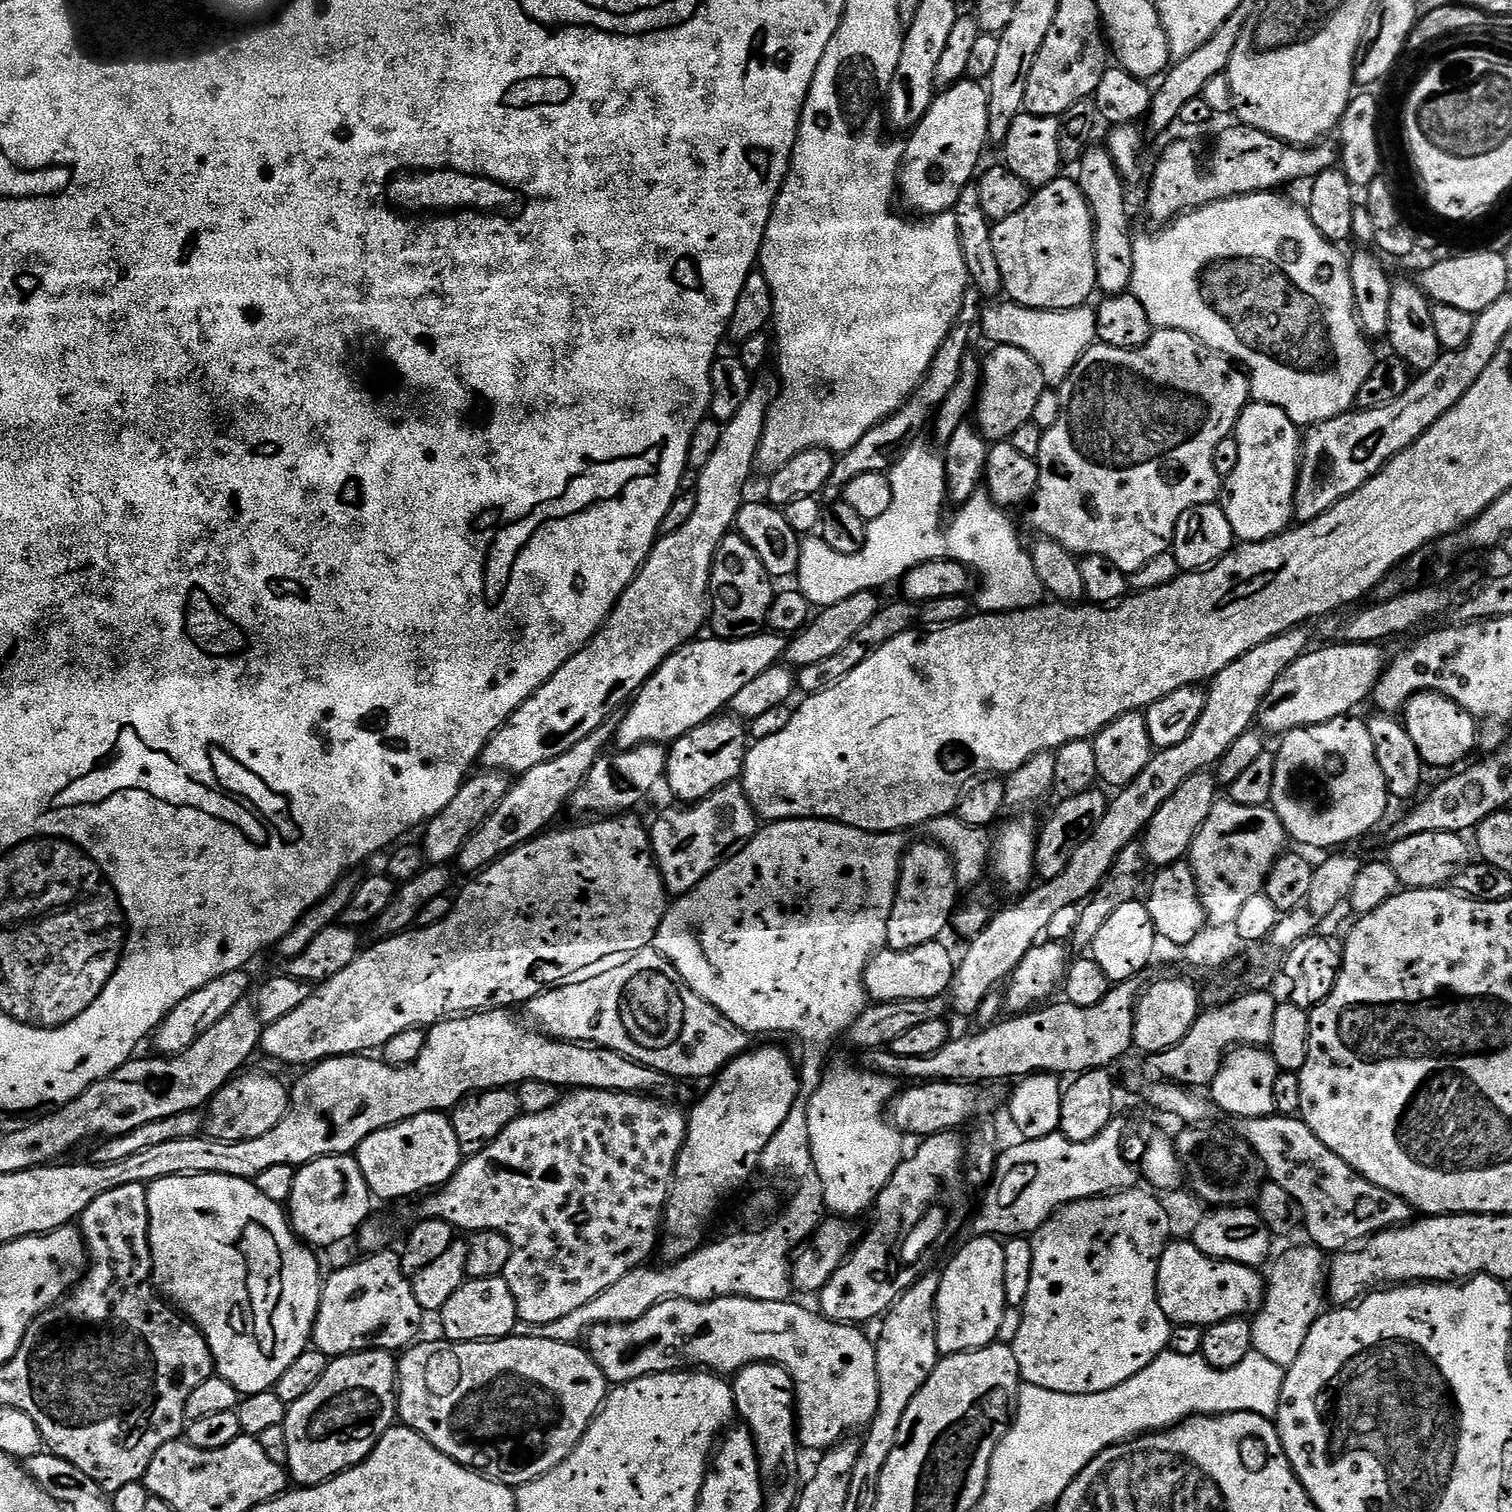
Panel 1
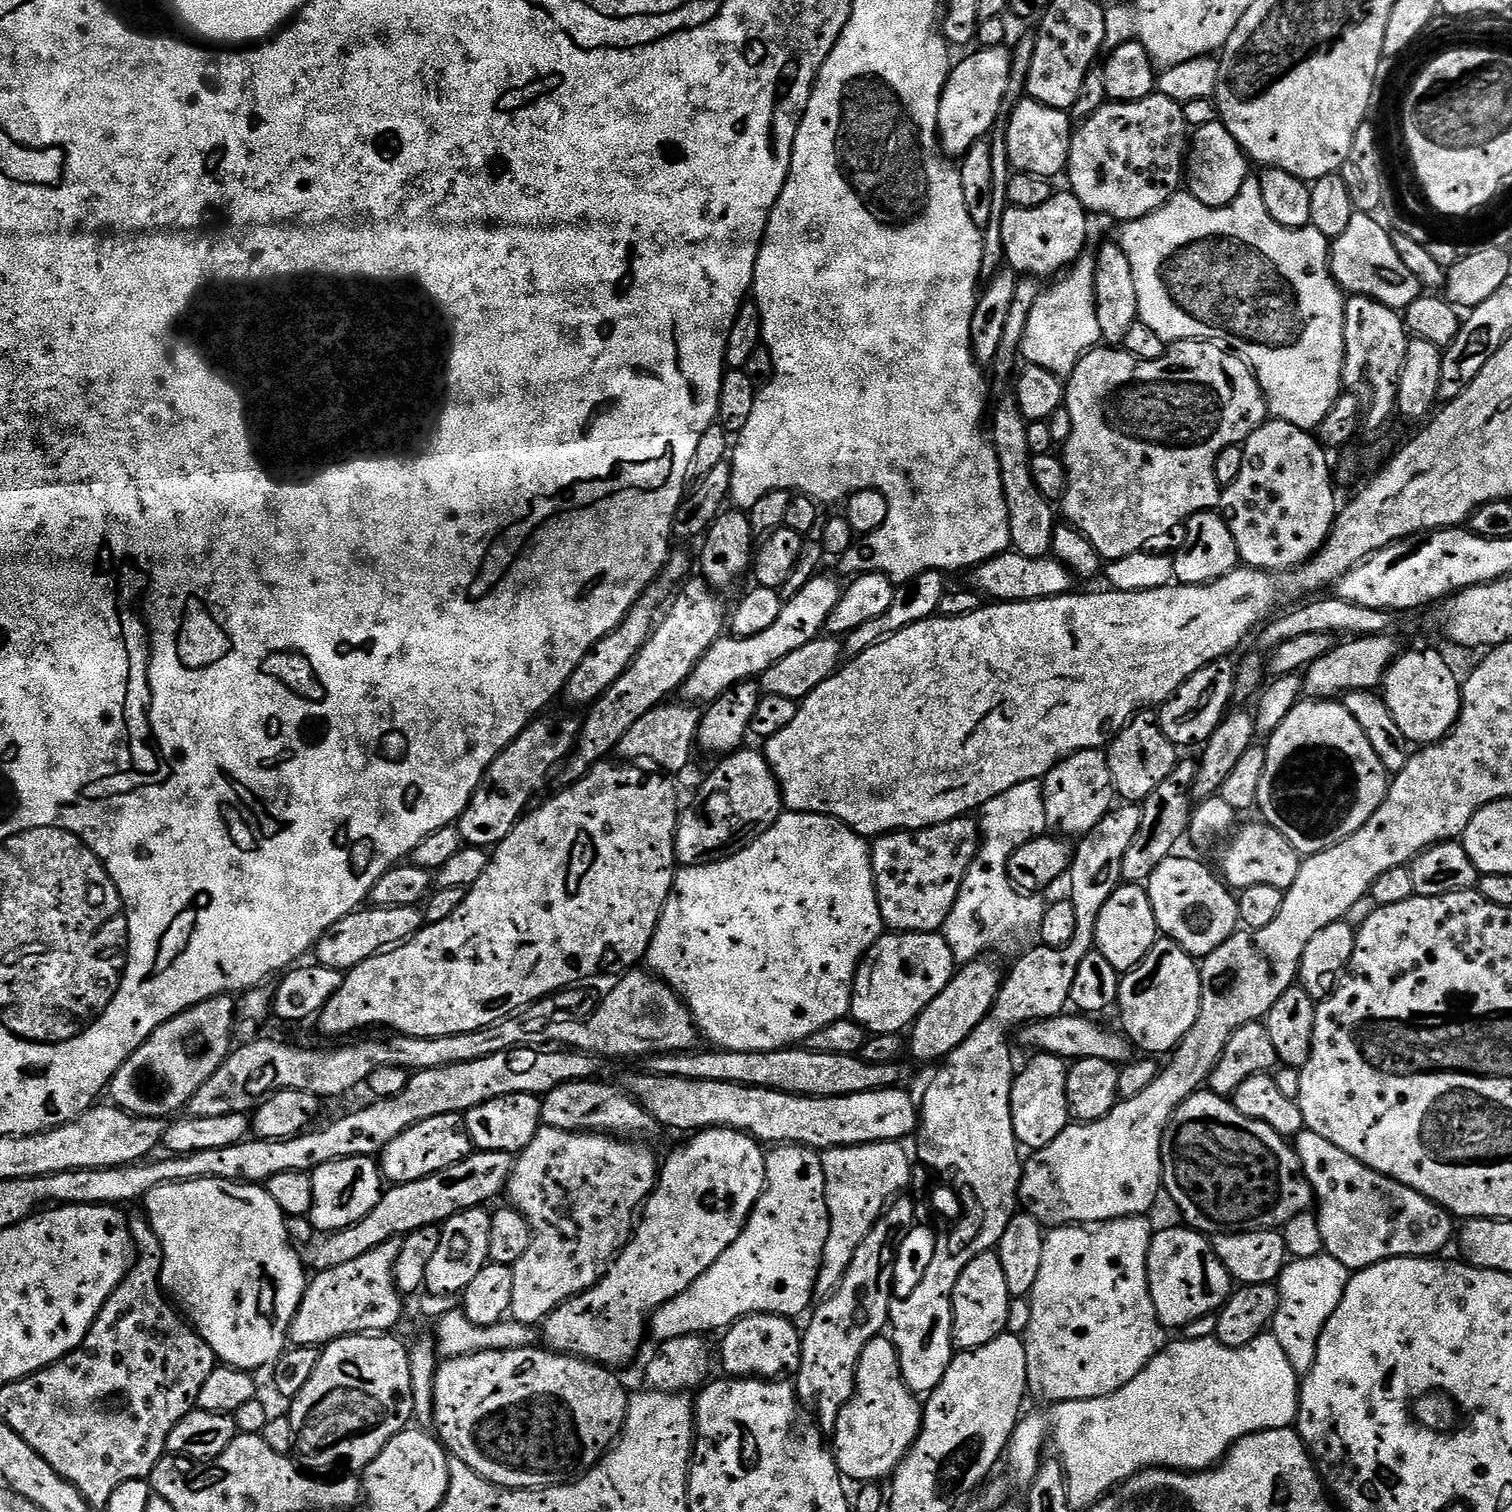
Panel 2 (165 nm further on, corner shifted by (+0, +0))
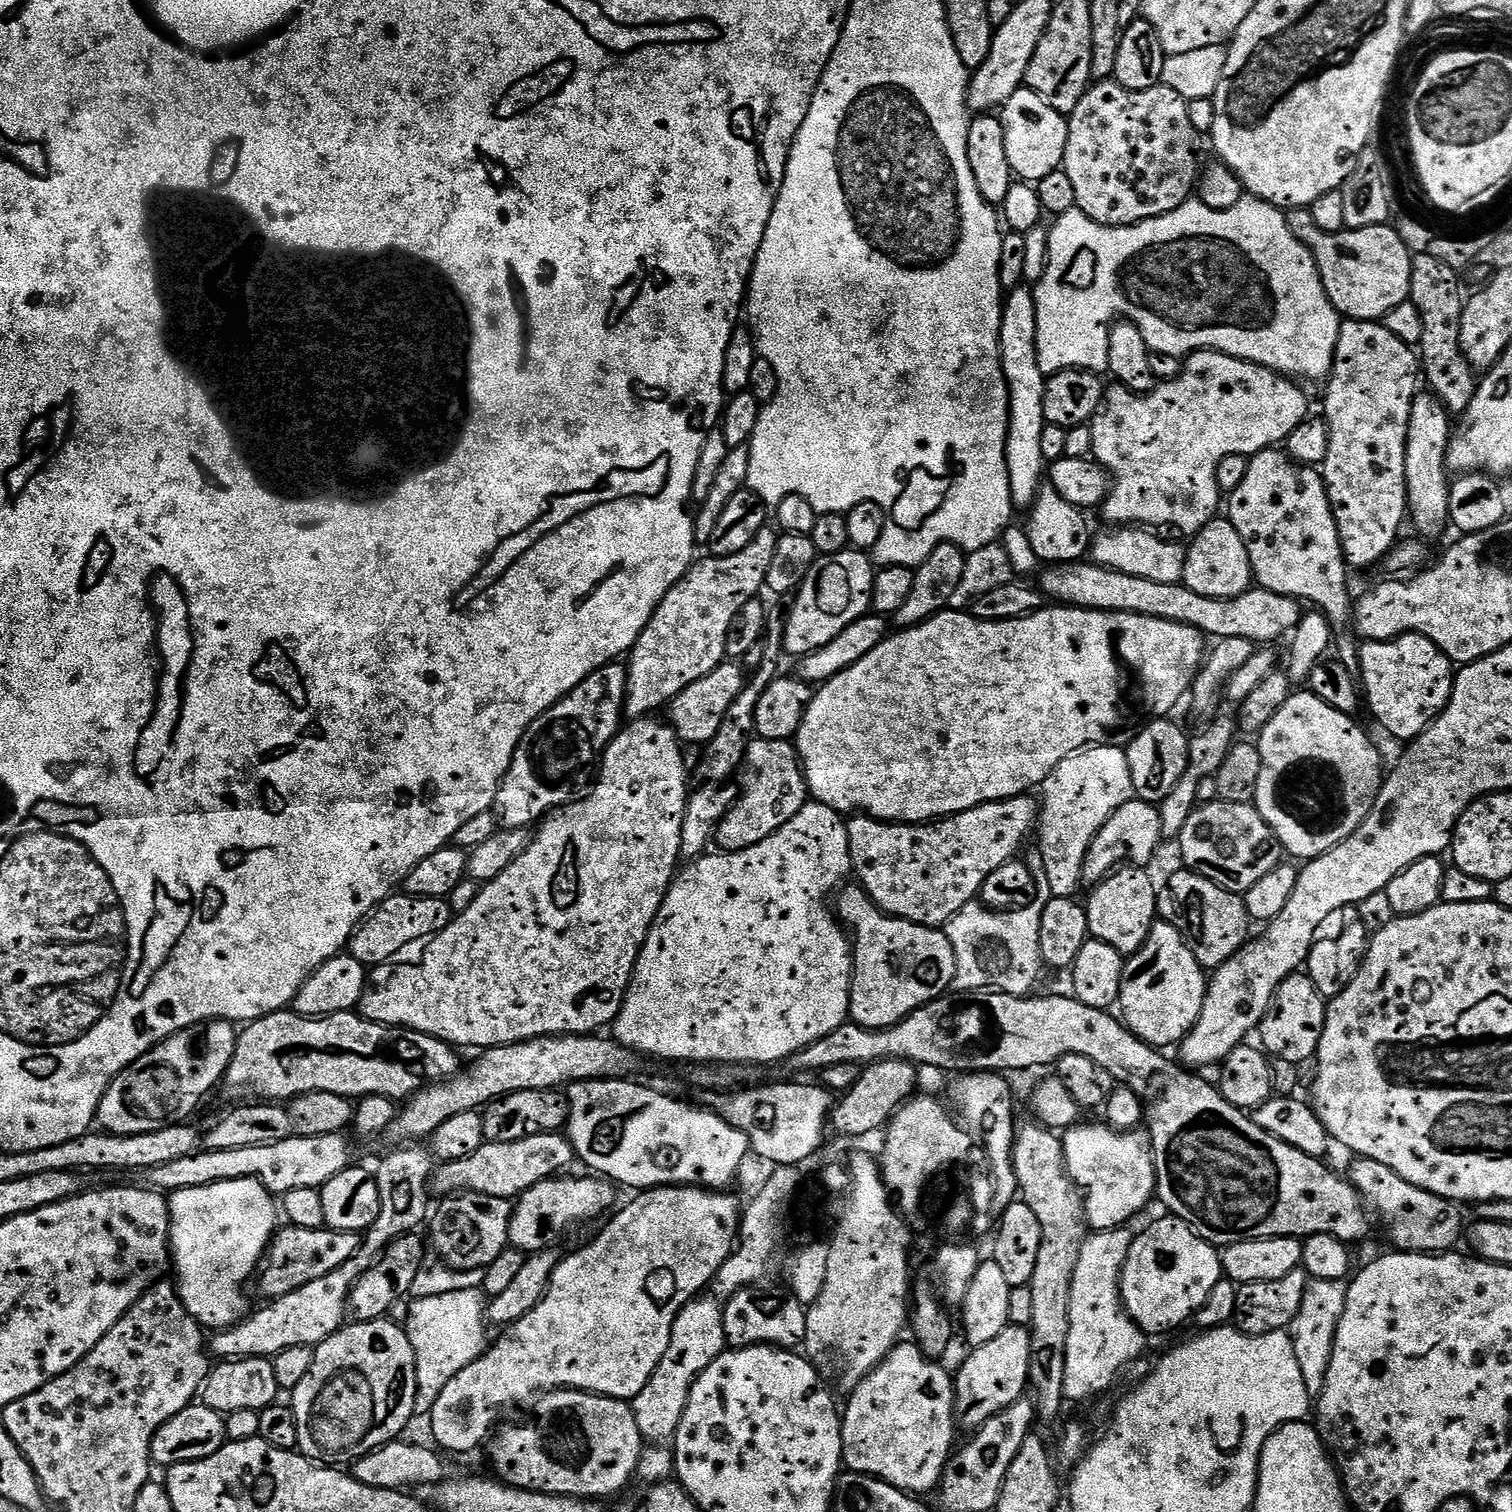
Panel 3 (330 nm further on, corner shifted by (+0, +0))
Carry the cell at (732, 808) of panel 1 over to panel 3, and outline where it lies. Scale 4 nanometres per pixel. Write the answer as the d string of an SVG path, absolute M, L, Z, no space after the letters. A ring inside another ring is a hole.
M754 738L748 747L746 776L747 772L744 792L742 788L742 795L716 828L715 847L725 852L740 852L762 842L762 838L786 826L786 822L790 822L790 818L794 818L794 814L798 814L798 810L802 810L802 806L810 800L800 755L796 753L792 740Z

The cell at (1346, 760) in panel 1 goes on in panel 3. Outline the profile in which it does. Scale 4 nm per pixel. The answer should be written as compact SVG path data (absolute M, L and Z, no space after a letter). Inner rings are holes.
M1296 690L1289 696L1288 701L1282 706L1282 710L1278 710L1278 714L1274 714L1274 718L1270 718L1268 725L1258 734L1258 747L1262 754L1262 775L1258 778L1258 790L1256 791L1254 807L1261 818L1272 828L1272 833L1280 839L1281 849L1287 855L1289 852L1290 855L1297 856L1297 858L1292 857L1297 861L1314 860L1317 856L1326 854L1334 846L1341 844L1346 838L1350 838L1354 834L1354 830L1358 830L1364 819L1368 817L1372 809L1372 803L1375 802L1376 795L1380 793L1382 783L1380 752L1372 745L1371 738L1356 723L1357 721L1353 717L1347 716L1345 712L1340 712L1334 706L1326 706L1326 702L1322 702L1322 698L1315 696L1311 690Z

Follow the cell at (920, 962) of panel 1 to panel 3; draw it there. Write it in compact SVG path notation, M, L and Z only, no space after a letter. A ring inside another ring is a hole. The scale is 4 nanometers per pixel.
M847 888L839 893L840 901L837 904L835 901L834 908L840 923L845 929L850 930L851 939L854 941L852 1001L848 1007L850 1020L851 1023L860 1024L863 1028L889 1028L899 1020L904 1020L923 1004L945 995L952 988L952 980L956 976L954 946L950 946L948 936L940 928L927 928L909 920L900 920L896 916L887 916L877 908L863 888Z

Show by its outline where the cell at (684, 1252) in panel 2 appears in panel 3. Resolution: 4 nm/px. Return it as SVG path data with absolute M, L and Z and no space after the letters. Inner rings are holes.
M673 1184L663 1188L650 1188L633 1195L636 1197L624 1209L621 1207L611 1217L613 1220L593 1238L592 1244L578 1249L577 1252L570 1253L565 1260L563 1257L557 1263L554 1274L548 1283L548 1289L544 1292L544 1297L538 1302L538 1306L534 1306L534 1310L530 1310L530 1314L518 1318L518 1322L507 1325L501 1331L504 1333L497 1338L496 1345L489 1352L482 1353L473 1364L472 1361L465 1363L462 1371L454 1374L454 1378L450 1378L450 1382L446 1382L442 1394L438 1394L430 1413L432 1436L437 1440L435 1443L445 1453L472 1452L480 1443L483 1445L493 1435L494 1427L492 1428L492 1423L499 1418L500 1411L503 1408L512 1408L515 1404L526 1403L527 1400L529 1402L535 1401L541 1394L555 1392L557 1388L573 1388L579 1392L593 1392L599 1396L609 1396L615 1400L633 1401L638 1394L641 1394L642 1388L650 1382L651 1375L654 1374L655 1368L662 1360L663 1354L666 1353L666 1348L670 1344L671 1327L674 1326L679 1312L692 1300L697 1299L705 1291L703 1288L707 1289L711 1285L712 1281L716 1279L716 1271L728 1261L738 1243L742 1219L742 1200L740 1204L738 1197L727 1196L728 1194L724 1190Z

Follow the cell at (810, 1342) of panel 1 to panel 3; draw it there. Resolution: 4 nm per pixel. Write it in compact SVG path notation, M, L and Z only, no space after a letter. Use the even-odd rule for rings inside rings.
M901 1342L857 1387L851 1389L848 1405L842 1408L843 1467L849 1472L873 1476L909 1494L937 1491L944 1467L954 1455L956 1444L956 1385L951 1371L925 1356L914 1342Z

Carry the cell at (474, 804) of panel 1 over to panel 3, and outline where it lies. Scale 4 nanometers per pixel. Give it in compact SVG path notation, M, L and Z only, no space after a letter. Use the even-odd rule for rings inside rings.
M620 662L607 664L594 670L594 674L590 674L581 684L574 686L574 690L566 693L557 704L550 706L529 726L526 734L522 734L514 750L514 758L502 778L500 789L496 792L494 811L504 828L531 829L539 825L549 812L576 803L581 793L593 783L598 765L604 759L604 752L622 727L624 699L627 693L627 667Z

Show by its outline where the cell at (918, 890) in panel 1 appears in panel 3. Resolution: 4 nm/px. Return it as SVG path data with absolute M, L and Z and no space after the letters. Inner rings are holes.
M1025 794L990 802L926 824L897 824L863 814L853 815L847 821L852 872L860 879L857 880L859 887L887 916L896 916L927 928L940 928L954 918L962 906L973 903L979 897L982 882L986 882L998 866L1017 859L1019 852L1016 851L1023 846L1028 831L1031 828L1033 831L1038 824L1038 804L1032 798Z

